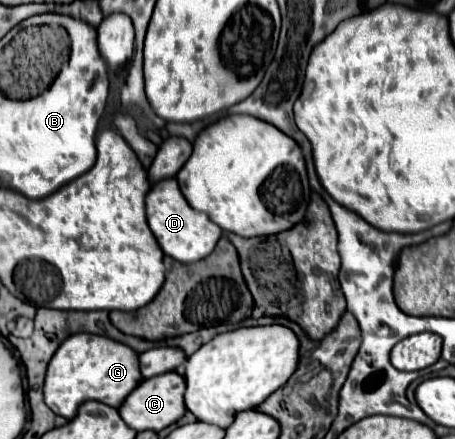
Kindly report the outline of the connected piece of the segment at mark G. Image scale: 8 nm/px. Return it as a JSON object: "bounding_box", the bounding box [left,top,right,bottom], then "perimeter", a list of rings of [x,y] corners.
{"bounding_box":[44,333,140,419],"perimeter":[[[80,333],[68,337],[54,353],[46,373],[44,401],[56,415],[72,419],[78,407],[90,399],[102,401],[110,407],[120,407],[140,381],[140,363],[134,349],[102,335]]]}

